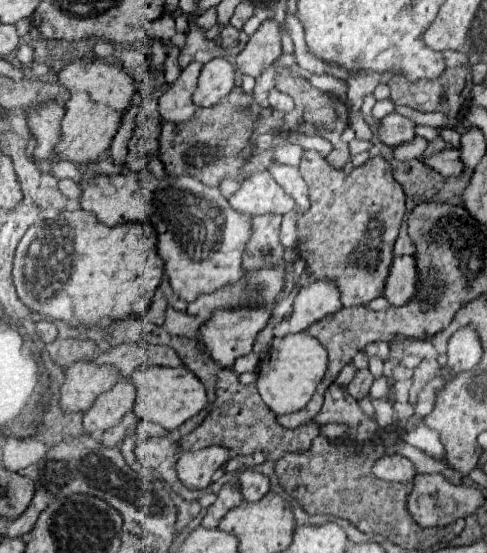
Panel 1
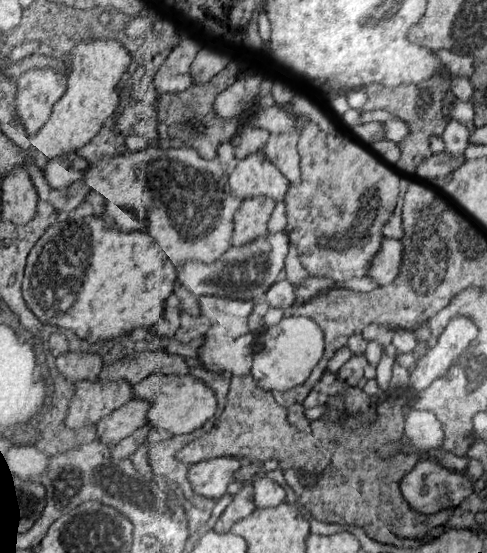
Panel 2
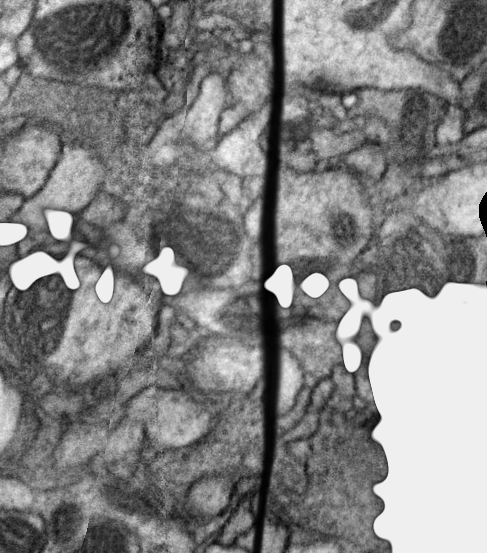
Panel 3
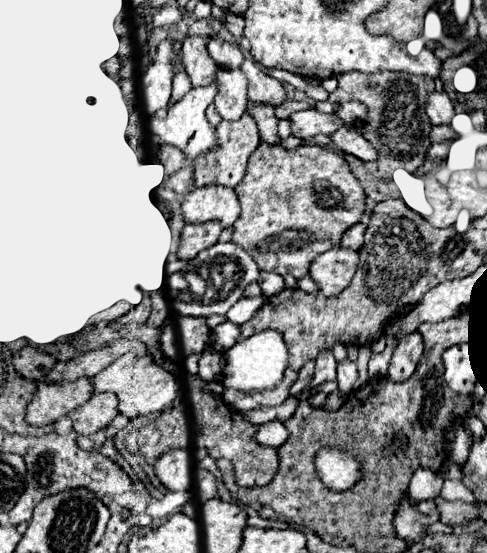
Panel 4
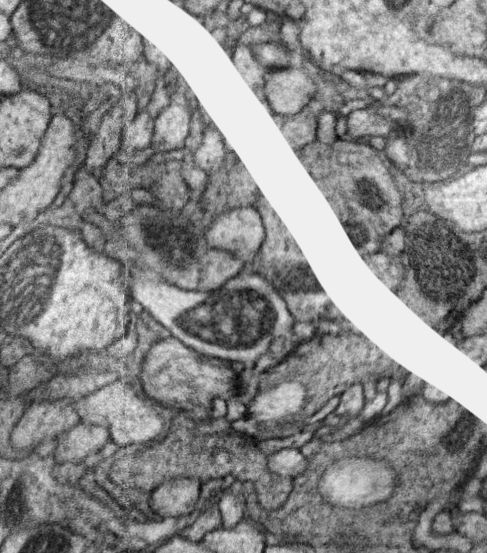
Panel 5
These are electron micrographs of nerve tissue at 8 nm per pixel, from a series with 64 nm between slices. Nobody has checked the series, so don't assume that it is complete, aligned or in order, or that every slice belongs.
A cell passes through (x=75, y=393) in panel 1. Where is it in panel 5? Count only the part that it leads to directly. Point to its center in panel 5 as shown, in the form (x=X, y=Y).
(x=40, y=422)

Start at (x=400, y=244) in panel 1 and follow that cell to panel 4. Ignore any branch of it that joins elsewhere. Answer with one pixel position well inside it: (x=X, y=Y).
(x=355, y=236)

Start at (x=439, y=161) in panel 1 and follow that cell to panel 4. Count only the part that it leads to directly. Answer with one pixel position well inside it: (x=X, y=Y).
(x=440, y=151)

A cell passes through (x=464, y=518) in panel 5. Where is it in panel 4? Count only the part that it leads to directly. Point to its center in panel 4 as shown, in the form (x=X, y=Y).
(x=453, y=512)

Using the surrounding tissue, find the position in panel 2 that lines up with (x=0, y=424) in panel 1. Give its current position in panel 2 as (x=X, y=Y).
(x=13, y=433)

